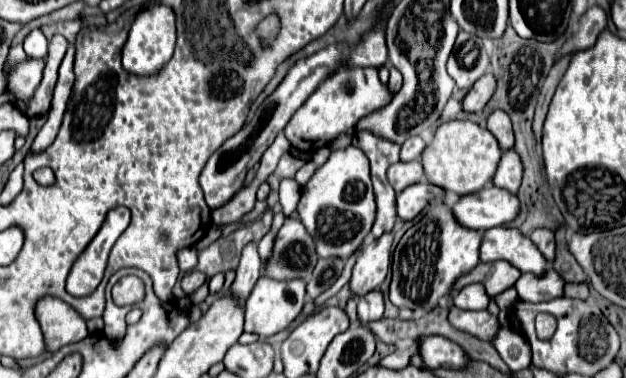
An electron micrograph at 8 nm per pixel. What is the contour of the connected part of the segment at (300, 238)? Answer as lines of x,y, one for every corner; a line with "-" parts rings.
285,218
285,224
275,236
269,260
261,268
261,276
275,280
309,280
317,264
313,240
297,218

